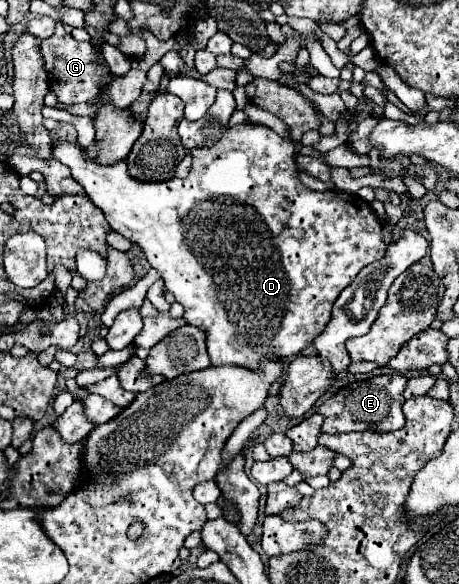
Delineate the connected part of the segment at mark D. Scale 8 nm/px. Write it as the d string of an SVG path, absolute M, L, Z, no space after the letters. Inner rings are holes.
M252 122L236 124L228 128L214 146L194 148L190 150L190 154L194 158L192 170L184 180L172 178L168 182L138 182L128 174L124 160L114 162L114 164L100 164L90 158L86 148L68 140L58 140L52 148L52 156L70 168L72 178L82 184L82 188L86 190L86 196L104 212L110 228L122 234L124 238L128 238L130 242L134 242L144 252L152 268L162 272L166 288L174 294L176 302L184 306L184 320L206 334L206 346L208 346L208 356L210 356L212 366L232 364L232 366L242 366L248 370L258 370L264 358L290 358L290 356L300 354L306 346L314 342L314 338L318 338L324 332L326 324L332 318L332 304L338 298L338 292L342 292L342 288L346 288L346 284L350 284L350 280L354 280L354 276L358 276L358 272L364 266L384 258L388 244L382 236L382 228L384 228L382 222L378 220L372 206L356 194L348 196L334 190L316 192L316 190L306 188L298 178L298 168L292 158L292 142L288 138L282 138L268 126L252 124Z

